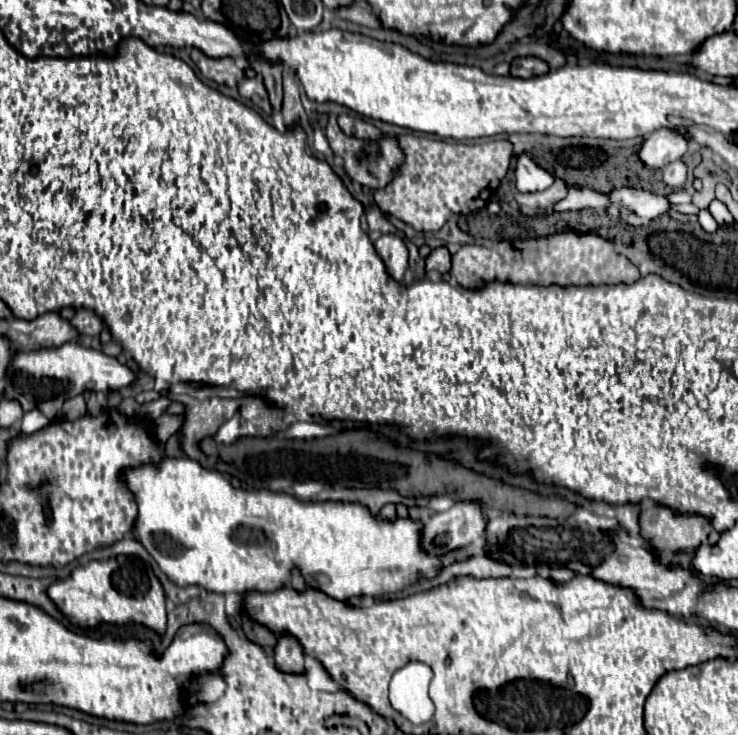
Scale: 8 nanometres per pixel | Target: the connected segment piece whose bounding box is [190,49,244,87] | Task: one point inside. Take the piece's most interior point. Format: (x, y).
(225, 71)

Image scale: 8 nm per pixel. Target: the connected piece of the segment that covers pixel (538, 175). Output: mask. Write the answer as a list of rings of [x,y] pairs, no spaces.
[[[518,155],[516,163],[516,187],[518,191],[544,191],[554,183],[554,177],[538,167],[528,155]]]

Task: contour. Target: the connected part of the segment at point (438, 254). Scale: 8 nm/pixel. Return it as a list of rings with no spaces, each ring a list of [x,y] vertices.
[[[440,247],[440,249],[434,249],[428,259],[426,259],[426,271],[438,271],[438,273],[448,273],[450,271],[450,259],[452,255],[448,253],[446,247]]]

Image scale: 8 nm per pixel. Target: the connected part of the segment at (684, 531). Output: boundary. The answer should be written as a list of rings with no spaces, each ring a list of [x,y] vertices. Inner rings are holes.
[[[652,499],[642,501],[640,517],[644,537],[660,555],[698,547],[702,541],[706,541],[710,529],[708,517],[678,513],[670,507],[654,503]]]

